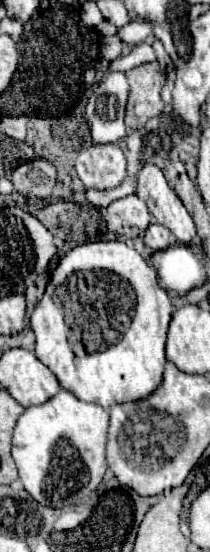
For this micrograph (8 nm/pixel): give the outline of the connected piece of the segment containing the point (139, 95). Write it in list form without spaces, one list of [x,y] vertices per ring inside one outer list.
[[[158,62],[142,64],[126,72],[130,82],[130,96],[126,104],[126,126],[138,130],[164,112],[160,90],[166,84],[166,72]]]

